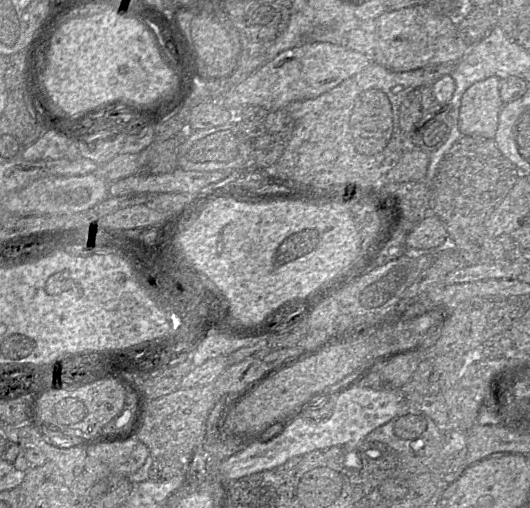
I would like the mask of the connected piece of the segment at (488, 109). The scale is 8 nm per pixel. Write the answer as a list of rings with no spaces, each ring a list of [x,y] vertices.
[[[492,76],[476,82],[465,91],[459,112],[462,135],[494,139],[504,106],[500,96],[501,81]]]

